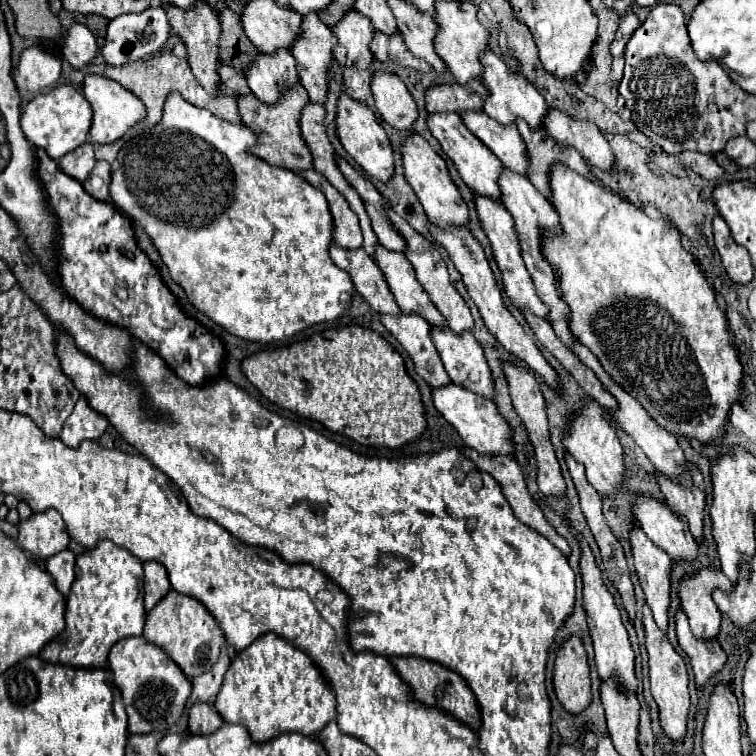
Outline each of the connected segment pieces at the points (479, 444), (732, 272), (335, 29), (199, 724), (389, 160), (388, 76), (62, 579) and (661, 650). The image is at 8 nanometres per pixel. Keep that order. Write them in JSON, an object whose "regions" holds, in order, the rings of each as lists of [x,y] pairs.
{"regions":[[[[448,383],[448,385],[432,389],[432,401],[436,411],[458,431],[464,445],[474,447],[478,453],[510,453],[514,457],[510,427],[490,399],[476,395],[456,383]]],[[[720,215],[714,217],[714,243],[716,243],[716,249],[720,253],[720,259],[728,277],[738,285],[750,283],[754,275],[750,253],[744,247],[738,247],[734,243],[730,229]]],[[[354,9],[346,11],[344,17],[336,25],[332,25],[332,33],[338,39],[338,43],[334,45],[334,57],[340,61],[342,67],[370,67],[374,57],[368,49],[368,43],[372,39],[374,27],[370,25],[368,17],[360,15]]],[[[194,703],[188,709],[188,731],[194,735],[214,733],[222,723],[220,713],[216,713],[216,707],[210,703]]],[[[340,95],[338,97],[338,111],[336,111],[336,133],[338,139],[342,143],[342,147],[346,149],[346,153],[372,177],[380,179],[382,183],[388,181],[388,177],[392,177],[394,173],[394,157],[392,157],[392,147],[388,141],[386,131],[382,129],[382,125],[376,121],[374,113],[360,101],[348,97],[348,95]]],[[[380,69],[372,73],[370,87],[382,119],[396,129],[410,131],[414,127],[418,111],[402,79],[392,69]]],[[[66,549],[66,551],[52,555],[46,561],[46,571],[52,575],[54,585],[62,595],[70,593],[70,587],[72,587],[72,581],[74,581],[74,559],[76,559],[74,553]]],[[[648,605],[642,607],[642,623],[646,631],[646,651],[648,651],[648,673],[650,673],[650,689],[652,697],[660,707],[660,723],[664,733],[680,741],[686,731],[686,719],[688,719],[688,707],[690,707],[690,695],[688,695],[688,675],[684,659],[674,651],[668,635],[656,625],[652,611]]]]}

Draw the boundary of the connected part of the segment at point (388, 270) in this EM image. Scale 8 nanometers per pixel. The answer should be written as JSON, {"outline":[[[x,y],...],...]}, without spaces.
{"outline":[[[376,243],[374,261],[384,273],[394,301],[398,303],[402,313],[422,313],[422,317],[430,321],[430,325],[446,325],[446,319],[432,305],[428,293],[424,293],[422,285],[416,281],[416,273],[402,253],[388,251],[384,245]]]}

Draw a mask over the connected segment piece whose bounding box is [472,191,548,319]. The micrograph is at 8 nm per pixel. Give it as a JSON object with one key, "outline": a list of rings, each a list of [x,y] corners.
{"outline":[[[472,191],[472,199],[476,205],[476,215],[480,219],[480,225],[484,229],[484,233],[490,239],[492,245],[492,255],[494,261],[502,273],[502,283],[504,283],[504,291],[510,297],[510,301],[522,311],[522,309],[530,309],[532,313],[538,313],[540,317],[546,319],[548,315],[548,307],[536,297],[536,289],[532,289],[532,281],[528,281],[528,271],[524,269],[524,261],[520,257],[520,245],[516,243],[516,231],[512,229],[512,217],[510,213],[504,209],[504,205],[500,205],[498,201],[492,201],[490,197],[484,197],[476,191]]]}

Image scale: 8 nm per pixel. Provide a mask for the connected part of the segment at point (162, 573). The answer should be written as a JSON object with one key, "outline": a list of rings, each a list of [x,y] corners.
{"outline":[[[146,561],[142,567],[144,567],[144,583],[142,583],[144,607],[146,607],[146,611],[150,611],[170,591],[168,573],[156,561]]]}

